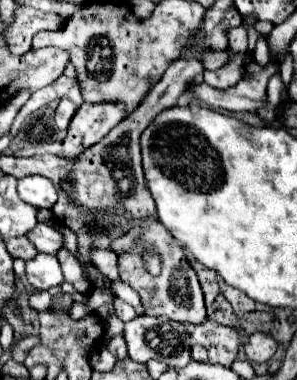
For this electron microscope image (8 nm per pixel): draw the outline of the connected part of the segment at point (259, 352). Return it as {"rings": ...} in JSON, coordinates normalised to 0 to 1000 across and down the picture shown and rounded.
{"rings":[[[882,876],[842,882],[822,903],[822,929],[835,950],[855,950],[855,955],[902,955],[929,934],[929,918],[936,918],[936,903],[909,882],[882,882]]]}

